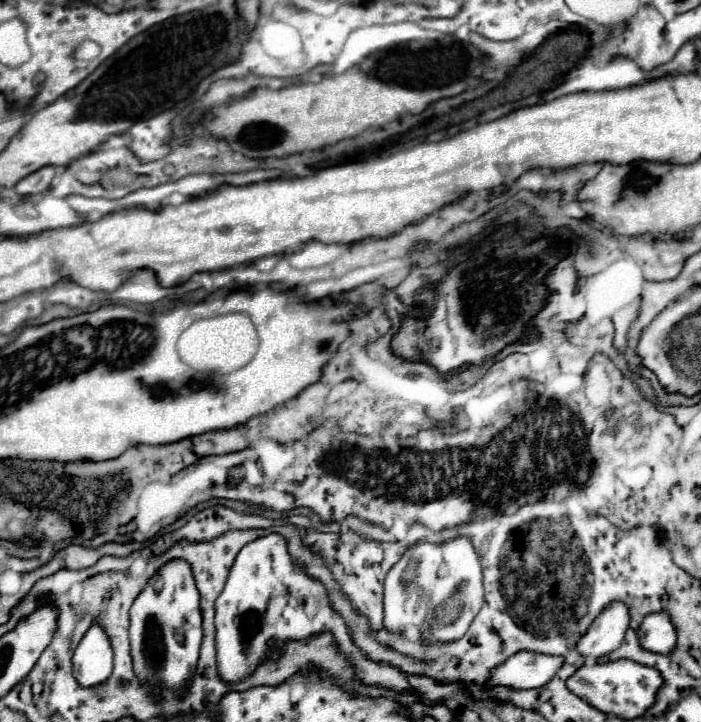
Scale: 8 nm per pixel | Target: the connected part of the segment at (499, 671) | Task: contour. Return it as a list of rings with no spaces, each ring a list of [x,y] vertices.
[[[519,651],[511,655],[503,665],[497,665],[493,675],[485,681],[485,687],[511,687],[511,689],[537,689],[543,687],[561,667],[563,659],[553,655],[541,655],[533,651]]]

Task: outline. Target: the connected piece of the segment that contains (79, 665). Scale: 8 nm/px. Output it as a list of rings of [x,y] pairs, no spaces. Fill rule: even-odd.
[[[93,625],[73,655],[73,675],[81,687],[103,685],[113,671],[113,649],[99,625]]]

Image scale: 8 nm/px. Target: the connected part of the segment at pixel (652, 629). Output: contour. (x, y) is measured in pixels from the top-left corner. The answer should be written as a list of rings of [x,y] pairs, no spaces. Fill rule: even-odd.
[[[651,613],[639,625],[639,643],[651,653],[671,653],[677,641],[675,627],[667,613]]]

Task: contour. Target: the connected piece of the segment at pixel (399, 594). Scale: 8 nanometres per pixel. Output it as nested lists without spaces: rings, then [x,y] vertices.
[[[457,537],[441,545],[417,543],[387,573],[383,627],[391,633],[405,633],[409,625],[417,625],[423,643],[451,643],[467,633],[481,605],[481,565],[469,537]]]

